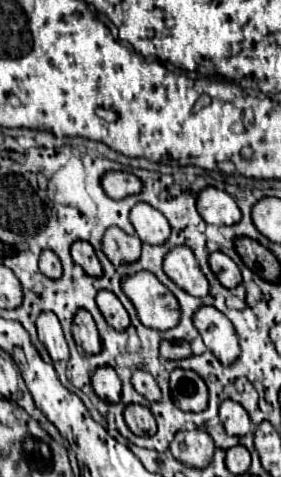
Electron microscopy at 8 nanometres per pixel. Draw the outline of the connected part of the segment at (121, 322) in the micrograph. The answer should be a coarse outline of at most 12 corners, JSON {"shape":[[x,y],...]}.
{"shape":[[111,291],[97,293],[105,321],[123,331],[129,315]]}

